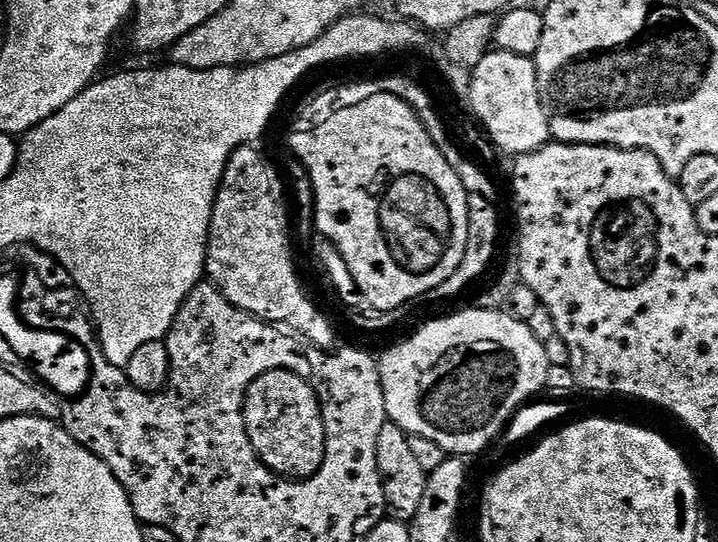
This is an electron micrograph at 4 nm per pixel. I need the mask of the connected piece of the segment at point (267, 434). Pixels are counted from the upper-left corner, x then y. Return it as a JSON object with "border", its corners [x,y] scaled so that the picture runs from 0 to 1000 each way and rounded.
{"border":[[[383,679],[365,690],[348,712],[340,742],[340,784],[362,851],[377,871],[407,889],[422,889],[451,858],[457,793],[451,784],[448,731],[428,692],[404,679]]]}

